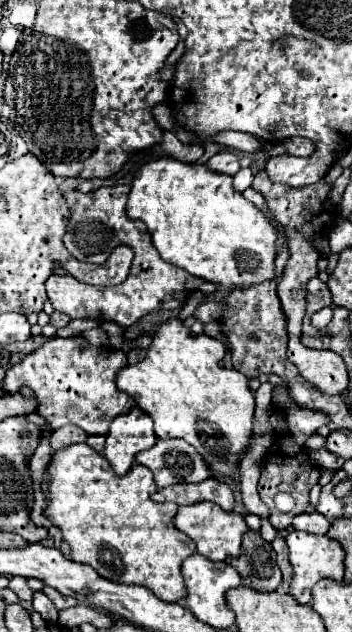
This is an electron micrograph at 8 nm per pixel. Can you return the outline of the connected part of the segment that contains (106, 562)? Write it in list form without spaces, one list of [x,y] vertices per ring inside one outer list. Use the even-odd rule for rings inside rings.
[[[74,443],[58,451],[52,451],[50,461],[46,465],[46,473],[50,475],[50,483],[48,483],[50,499],[44,509],[44,515],[62,531],[62,537],[70,545],[70,551],[72,551],[70,557],[74,561],[94,567],[102,577],[110,581],[144,585],[152,589],[158,599],[166,603],[176,603],[182,597],[186,597],[180,565],[188,555],[196,553],[196,545],[172,523],[172,517],[176,515],[178,505],[156,503],[150,499],[150,495],[158,491],[150,469],[136,463],[130,467],[126,475],[120,477],[114,473],[114,469],[110,469],[110,463],[102,453],[94,451],[86,443]]]

